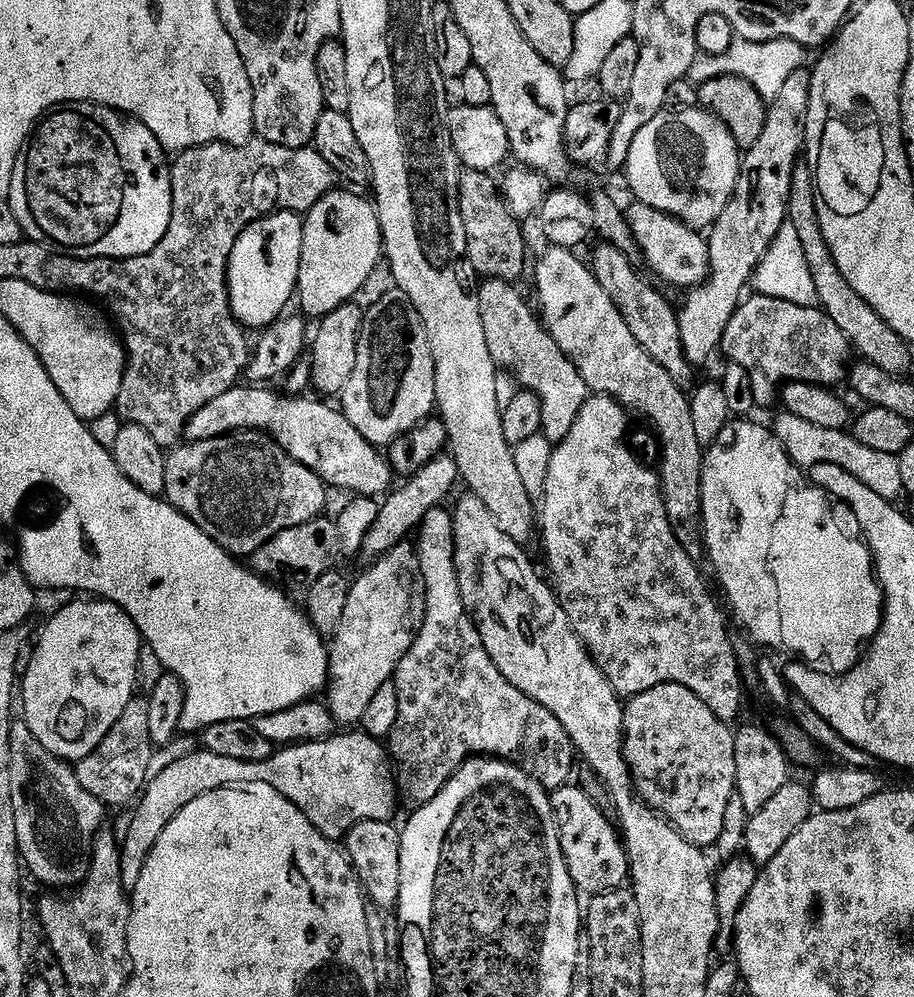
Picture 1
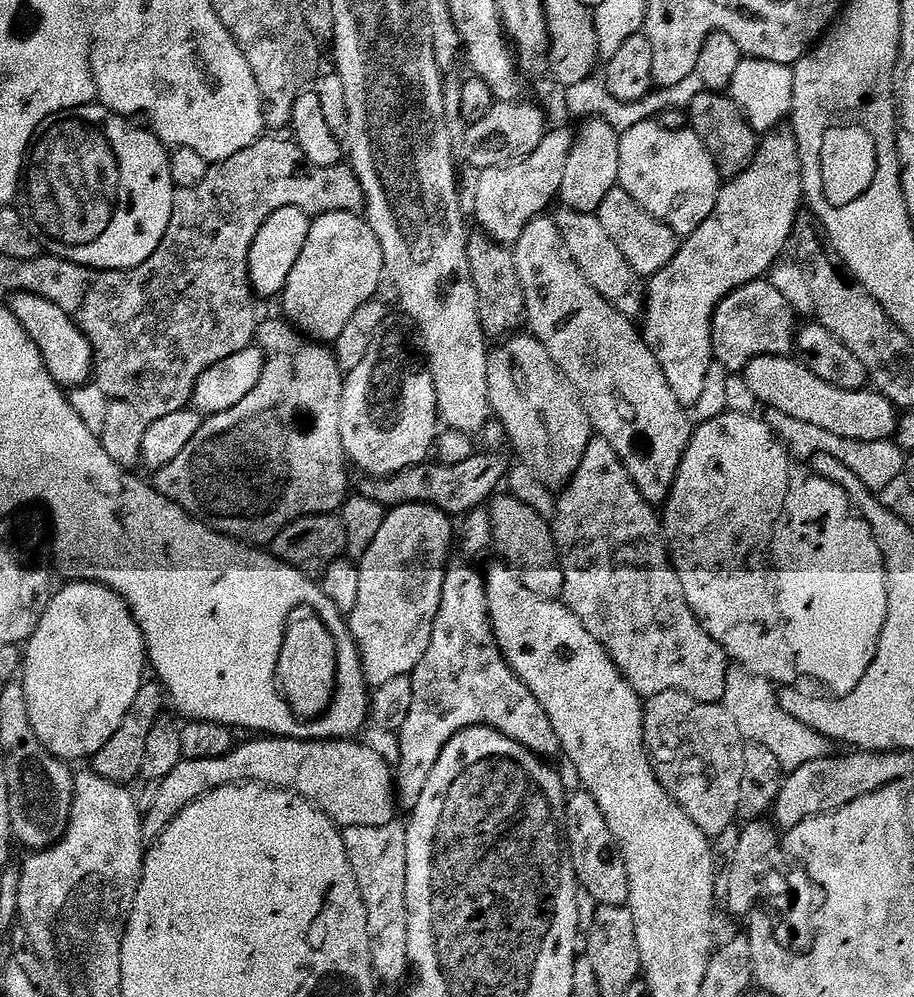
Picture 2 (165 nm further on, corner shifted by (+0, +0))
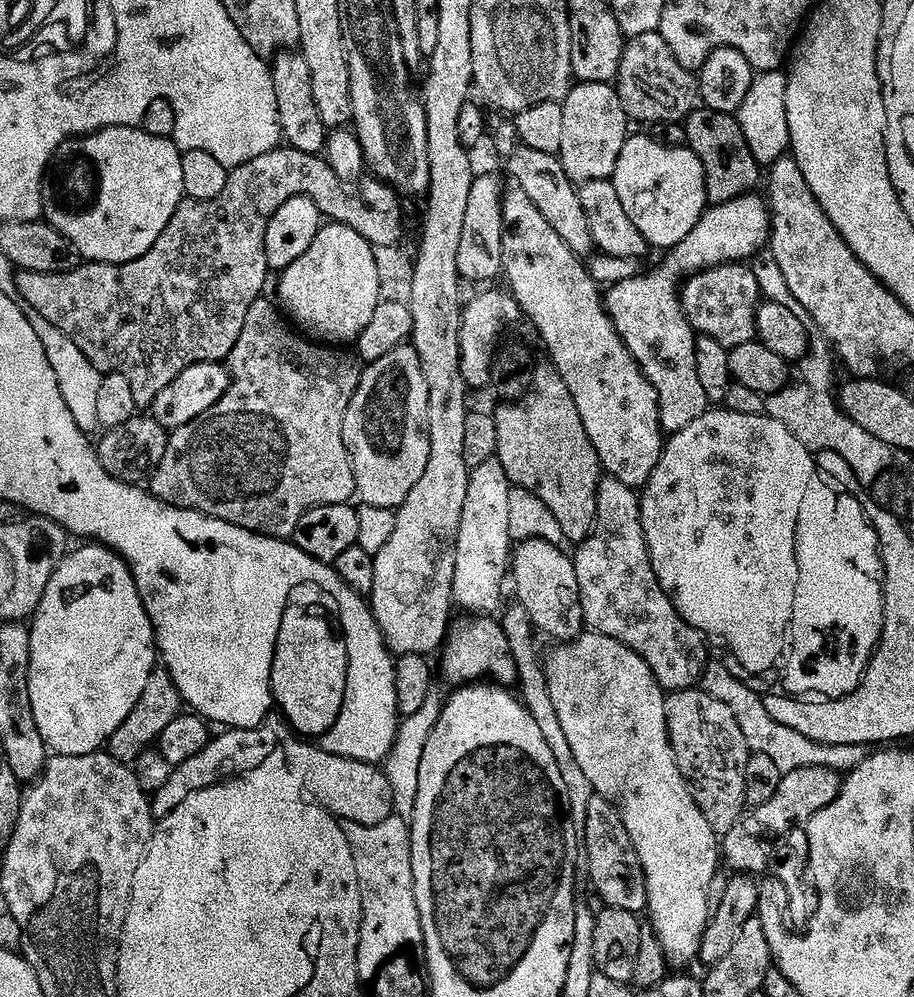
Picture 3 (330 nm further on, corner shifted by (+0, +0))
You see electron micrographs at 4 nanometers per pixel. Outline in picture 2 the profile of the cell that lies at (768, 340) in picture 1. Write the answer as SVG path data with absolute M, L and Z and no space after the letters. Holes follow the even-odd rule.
M761 278L735 288L716 308L712 319L712 354L730 374L743 373L744 367L759 356L784 356L795 349L798 331L796 313L788 300L767 279Z

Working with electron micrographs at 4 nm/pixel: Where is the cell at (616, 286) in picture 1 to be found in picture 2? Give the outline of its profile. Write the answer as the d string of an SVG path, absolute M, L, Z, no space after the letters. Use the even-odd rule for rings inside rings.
M560 206L555 209L554 219L565 246L570 250L578 270L582 270L586 282L590 282L590 286L594 286L594 290L598 290L598 294L602 294L602 298L606 298L606 302L610 302L610 306L614 306L614 310L623 316L643 317L646 307L645 281L634 270L634 266L626 262L622 250L618 250L609 232L602 227L599 215Z

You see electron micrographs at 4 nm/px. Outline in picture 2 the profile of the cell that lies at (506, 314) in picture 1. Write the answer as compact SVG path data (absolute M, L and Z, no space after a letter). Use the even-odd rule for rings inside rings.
M509 335L501 343L505 343L501 348L493 347L488 353L488 401L492 407L491 415L500 419L505 434L512 442L511 451L518 460L520 455L519 463L535 474L546 487L563 490L574 478L578 466L582 466L586 446L590 446L594 439L594 429L580 396L572 389L572 384L565 378L554 358L546 354L546 346L542 346L536 336L522 335Z

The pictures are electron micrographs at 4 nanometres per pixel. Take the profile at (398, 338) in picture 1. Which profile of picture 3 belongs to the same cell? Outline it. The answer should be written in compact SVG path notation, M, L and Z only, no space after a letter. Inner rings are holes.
M411 343L399 344L390 354L385 354L382 358L371 361L361 371L360 385L358 390L353 394L350 406L346 410L344 419L344 441L348 447L348 456L352 459L352 469L356 479L356 496L364 499L363 503L367 506L378 506L379 508L390 508L393 510L400 509L410 498L410 490L418 486L418 481L422 479L422 474L426 474L426 462L430 462L430 438L428 437L428 403L430 402L430 390L426 390L426 374L422 374L422 362L418 358L416 349Z

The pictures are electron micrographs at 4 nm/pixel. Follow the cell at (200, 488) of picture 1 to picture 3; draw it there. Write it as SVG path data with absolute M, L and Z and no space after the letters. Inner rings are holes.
M261 298L254 302L254 306L250 306L250 311L246 314L246 326L242 326L242 338L238 338L231 356L226 361L226 367L232 377L231 386L213 408L206 410L206 414L194 418L194 422L175 429L169 435L166 454L162 454L162 462L151 478L150 491L152 495L170 506L178 506L213 516L222 522L230 522L242 530L250 530L259 536L273 536L276 540L288 540L294 534L298 522L302 522L302 518L311 508L346 504L356 496L356 479L352 469L352 459L348 456L348 447L344 441L344 419L352 396L360 385L362 368L355 359L352 361L344 353L347 351L313 342L303 335L297 334L293 325L282 315L281 309L273 301L272 304L268 298Z

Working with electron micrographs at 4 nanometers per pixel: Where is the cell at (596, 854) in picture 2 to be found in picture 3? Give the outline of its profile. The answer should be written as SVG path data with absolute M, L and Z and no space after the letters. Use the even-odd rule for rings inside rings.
M593 794L590 806L586 806L586 834L582 838L588 863L587 879L592 880L592 888L600 895L601 905L614 910L630 910L640 914L648 907L648 891L644 881L642 862L626 826L616 813L616 808L606 798Z

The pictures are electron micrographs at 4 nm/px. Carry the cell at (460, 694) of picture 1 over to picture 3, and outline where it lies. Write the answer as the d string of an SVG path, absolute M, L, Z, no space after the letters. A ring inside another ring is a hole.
M469 615L468 620L457 619L449 627L448 639L442 645L444 676L452 686L467 686L491 682L497 686L512 686L517 683L516 663L510 650L510 642L504 633L503 623L487 615Z

